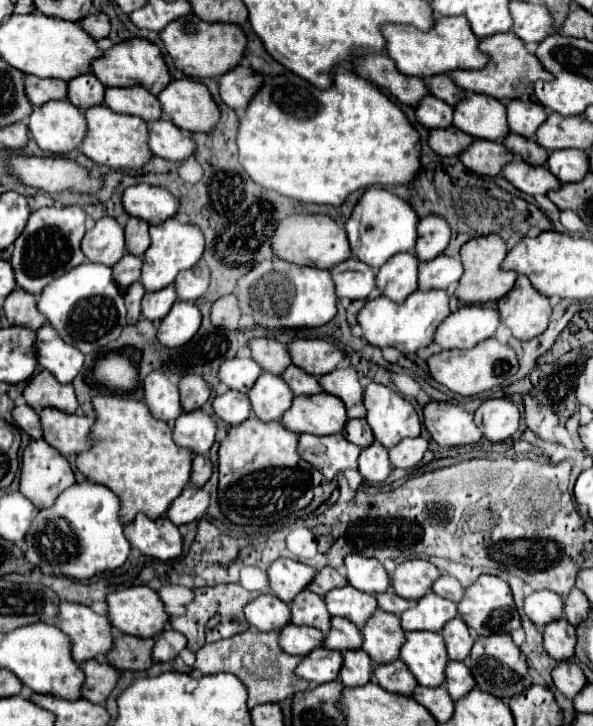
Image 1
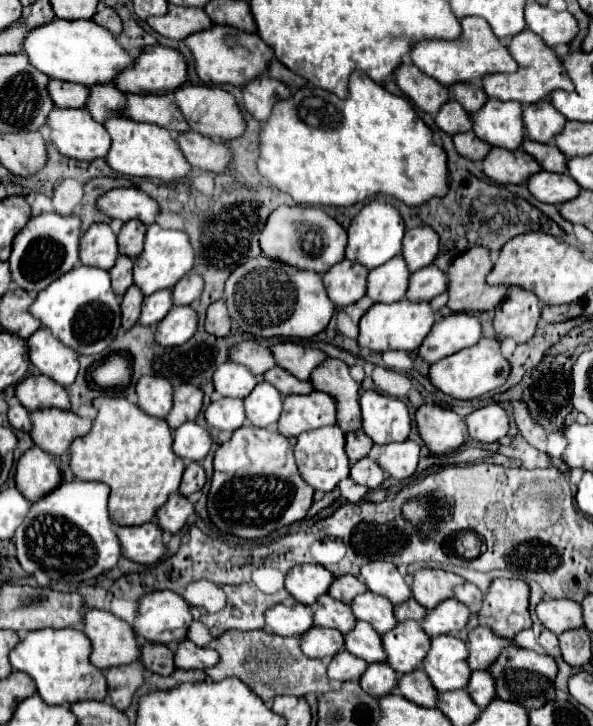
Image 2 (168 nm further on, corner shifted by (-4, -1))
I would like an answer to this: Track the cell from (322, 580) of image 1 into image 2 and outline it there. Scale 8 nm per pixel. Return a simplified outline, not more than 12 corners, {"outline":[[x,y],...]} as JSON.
{"outline":[[347,574],[331,584],[329,596],[349,604],[367,592],[361,578]]}

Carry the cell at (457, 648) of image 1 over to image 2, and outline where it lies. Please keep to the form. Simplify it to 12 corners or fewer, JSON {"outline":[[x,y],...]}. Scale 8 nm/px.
{"outline":[[487,626],[469,632],[469,666],[487,670],[517,646]]}

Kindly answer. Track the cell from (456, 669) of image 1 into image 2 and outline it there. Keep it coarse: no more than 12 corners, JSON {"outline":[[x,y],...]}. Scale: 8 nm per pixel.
{"outline":[[473,672],[467,692],[479,708],[497,698],[495,678]]}

